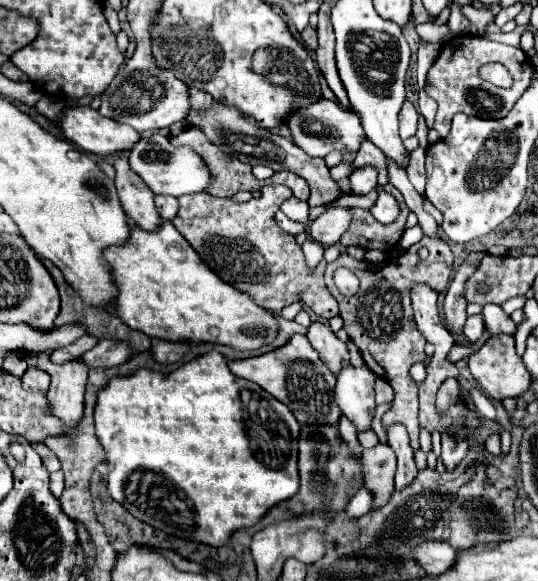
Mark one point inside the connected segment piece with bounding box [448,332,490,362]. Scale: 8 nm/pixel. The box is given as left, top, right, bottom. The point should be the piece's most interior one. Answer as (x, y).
(458, 351)

